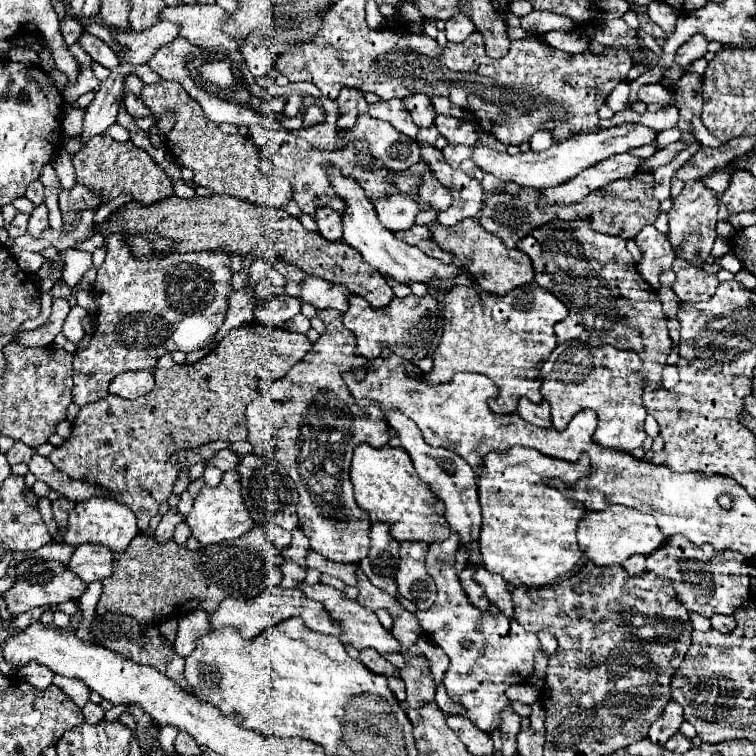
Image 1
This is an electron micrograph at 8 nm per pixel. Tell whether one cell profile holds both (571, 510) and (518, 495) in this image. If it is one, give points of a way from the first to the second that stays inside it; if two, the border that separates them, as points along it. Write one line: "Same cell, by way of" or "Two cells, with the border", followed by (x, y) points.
Same cell, by way of (542, 501)

